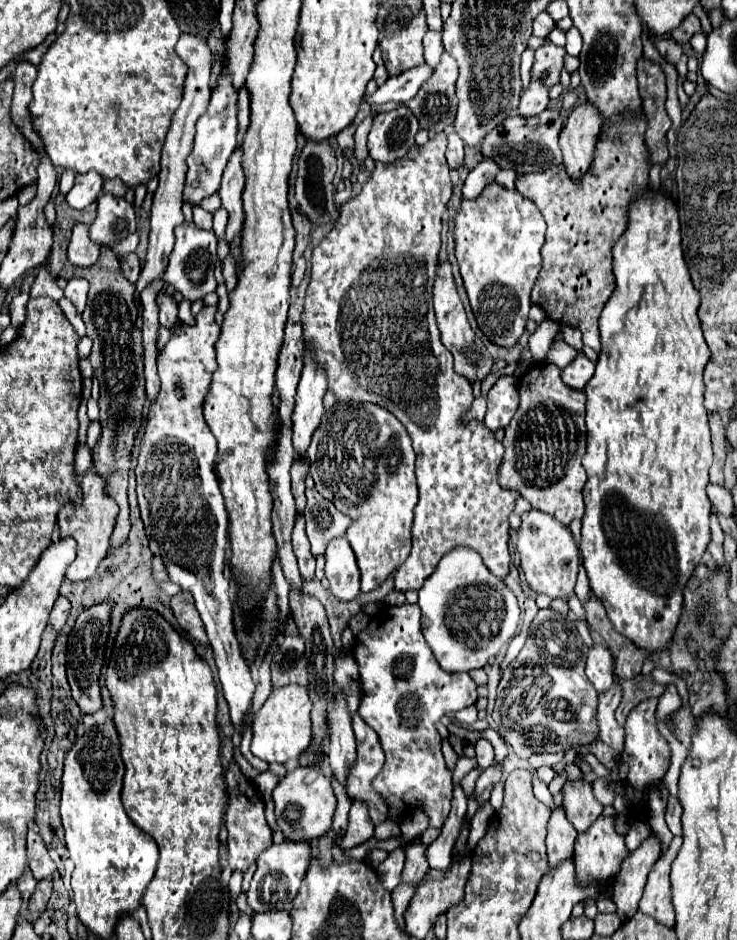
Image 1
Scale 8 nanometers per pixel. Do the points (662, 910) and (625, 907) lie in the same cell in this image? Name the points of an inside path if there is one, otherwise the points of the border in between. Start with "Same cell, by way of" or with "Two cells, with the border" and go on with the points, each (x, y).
Two cells, with the border (638, 910), (638, 904), (643, 896), (649, 873), (662, 854)

